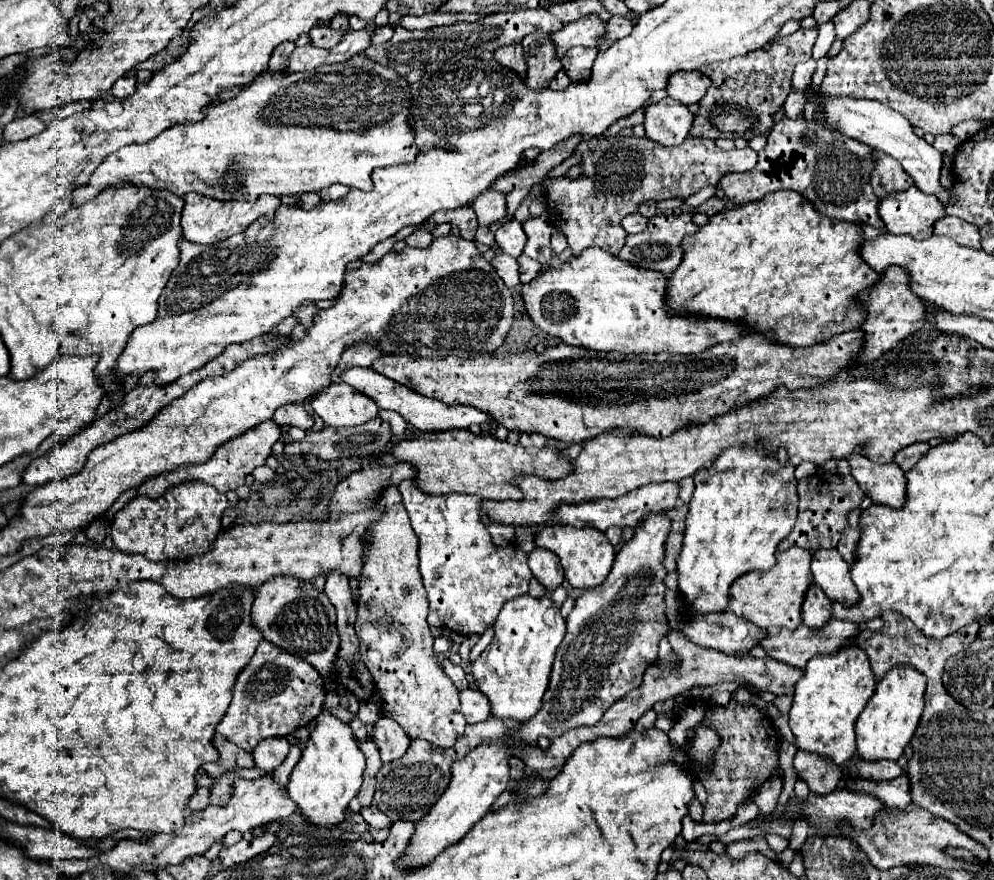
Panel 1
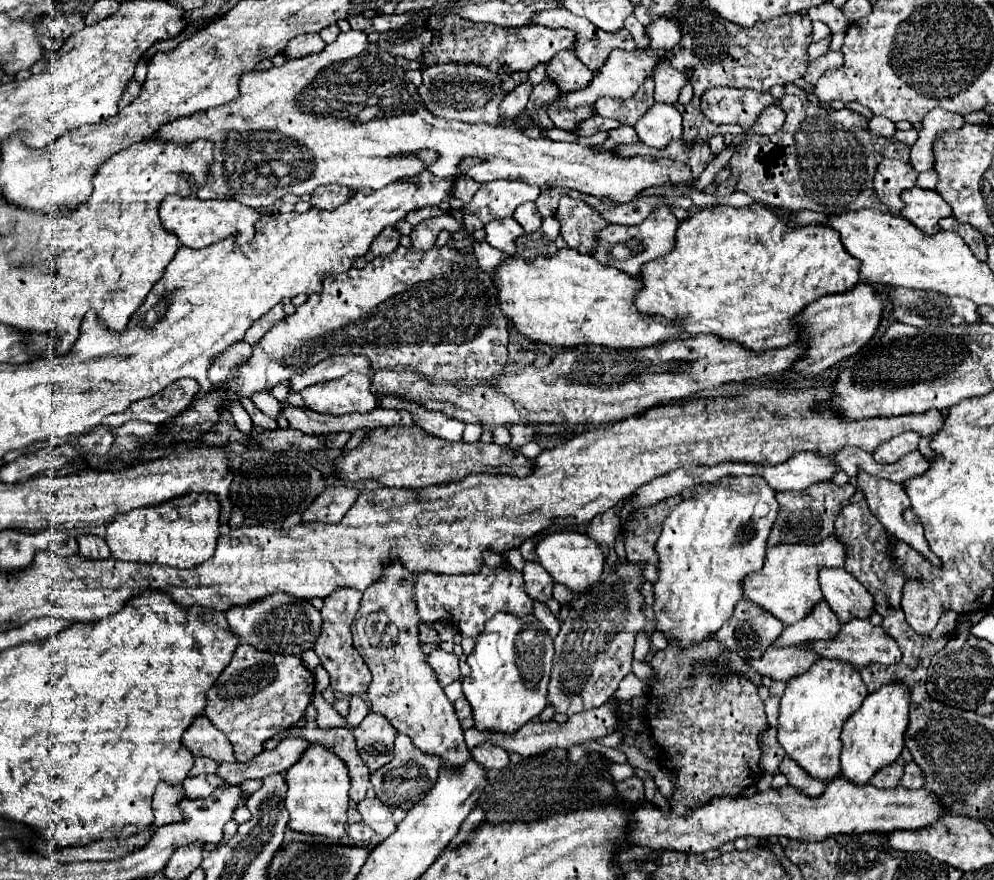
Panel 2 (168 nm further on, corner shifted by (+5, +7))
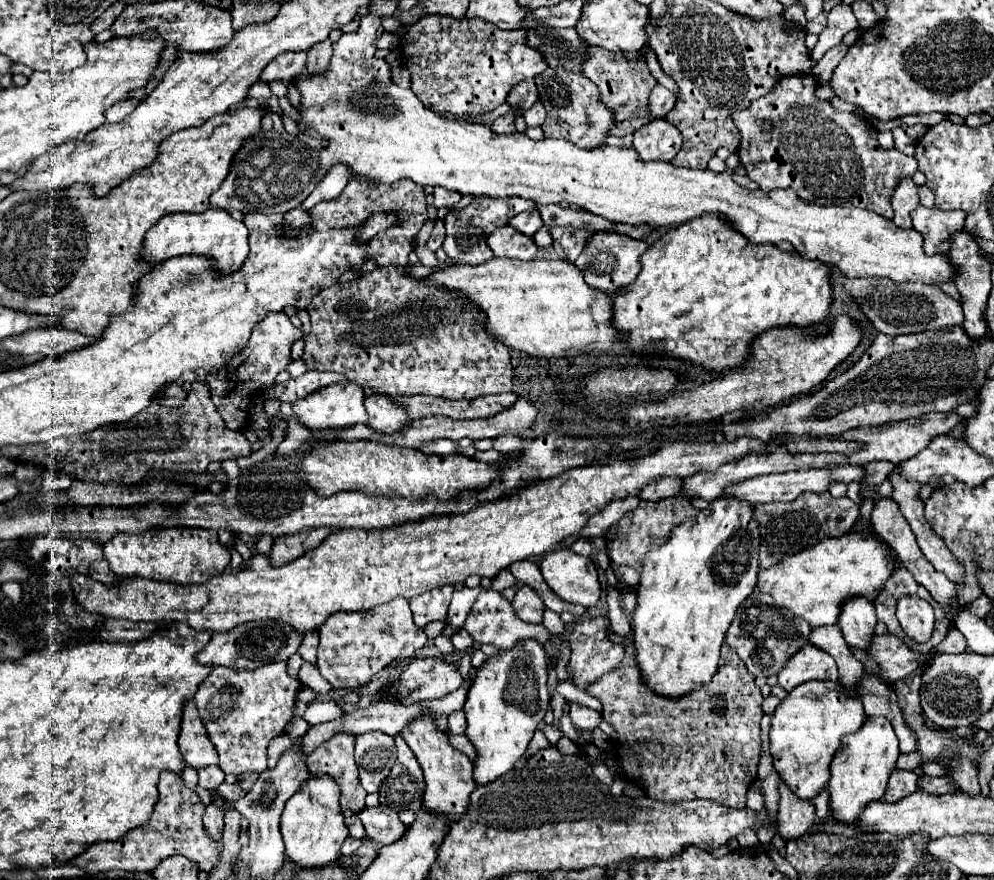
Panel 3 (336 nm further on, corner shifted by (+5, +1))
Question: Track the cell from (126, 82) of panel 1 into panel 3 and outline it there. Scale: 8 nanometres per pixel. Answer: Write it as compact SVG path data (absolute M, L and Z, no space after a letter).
M135 98L117 102L115 106L111 106L111 108L105 110L105 122L119 122L119 120L123 120L137 104L139 104L139 100L135 100Z

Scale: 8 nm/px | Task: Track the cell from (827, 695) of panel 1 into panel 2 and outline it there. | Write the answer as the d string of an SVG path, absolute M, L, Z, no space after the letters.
M817 660L805 674L793 676L781 696L779 710L779 744L785 752L801 764L811 776L831 780L839 774L841 756L841 730L845 720L861 706L867 696L867 688L859 676L859 670L843 660Z

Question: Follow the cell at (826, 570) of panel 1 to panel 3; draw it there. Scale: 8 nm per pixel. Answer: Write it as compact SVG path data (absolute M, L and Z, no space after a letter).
M851 598L845 602L845 608L839 616L839 628L849 646L859 650L869 650L871 640L875 636L875 606L865 598Z

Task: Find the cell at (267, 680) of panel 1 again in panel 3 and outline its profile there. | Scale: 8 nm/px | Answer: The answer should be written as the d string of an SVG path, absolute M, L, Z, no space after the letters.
M273 662L257 670L215 668L199 686L195 704L213 742L219 768L225 774L261 774L267 768L267 744L279 736L293 718L293 704L301 684L287 674L285 662Z

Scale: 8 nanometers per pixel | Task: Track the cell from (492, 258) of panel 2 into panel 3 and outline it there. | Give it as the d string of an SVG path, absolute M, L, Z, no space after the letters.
M475 198L467 208L453 210L445 216L447 236L443 242L443 250L453 262L467 262L467 264L483 264L493 258L493 252L487 246L487 236L495 230L495 226L505 226L507 220L523 210L535 208L535 202L521 200L521 198Z

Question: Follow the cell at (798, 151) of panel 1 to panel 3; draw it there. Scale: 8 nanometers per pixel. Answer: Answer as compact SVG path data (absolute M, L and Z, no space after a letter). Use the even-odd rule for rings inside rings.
M811 74L783 76L769 94L753 100L747 110L733 114L733 120L741 130L741 144L737 154L741 164L747 168L747 176L755 180L765 192L793 188L797 190L799 198L819 206L857 206L891 220L893 190L899 180L911 178L917 172L917 160L913 156L901 154L899 150L883 150L879 142L873 140L875 130L867 124L867 120L853 112L839 112L831 106L831 102L819 100L815 96L817 84L817 78L811 78ZM763 122L771 122L771 132L763 130Z

